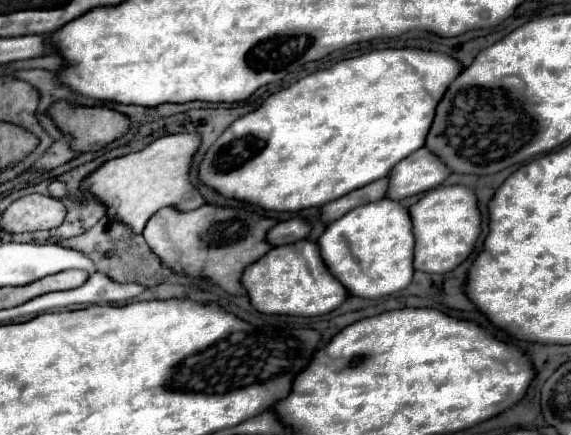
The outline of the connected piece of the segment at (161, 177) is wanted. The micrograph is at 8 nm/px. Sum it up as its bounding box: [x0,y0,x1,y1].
[82,133,206,233]

